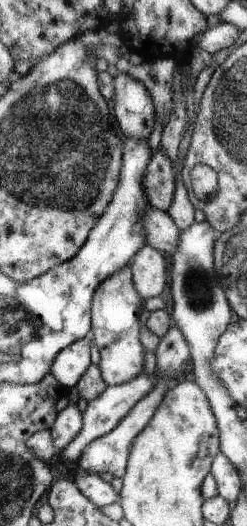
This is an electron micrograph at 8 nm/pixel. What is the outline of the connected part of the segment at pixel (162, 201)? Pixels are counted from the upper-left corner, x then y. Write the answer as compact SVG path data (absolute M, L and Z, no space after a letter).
M161 149L146 166L142 181L148 203L166 212L174 195L176 180L172 175L172 162Z

